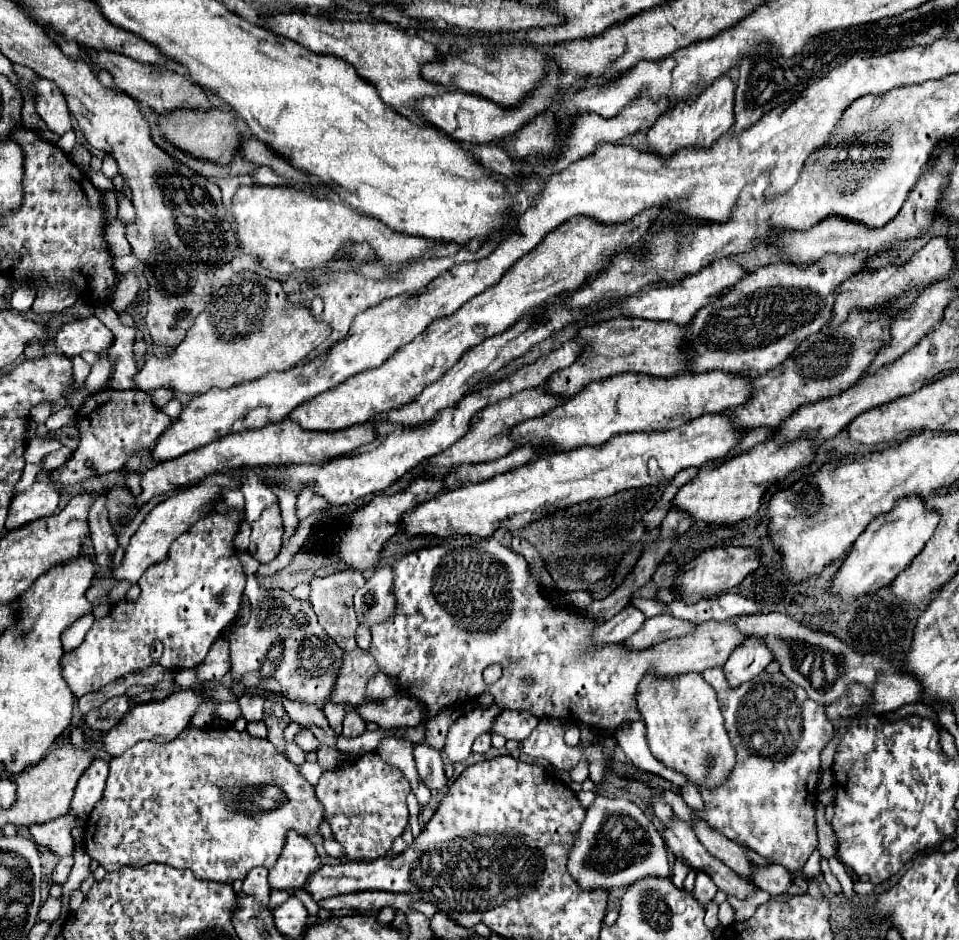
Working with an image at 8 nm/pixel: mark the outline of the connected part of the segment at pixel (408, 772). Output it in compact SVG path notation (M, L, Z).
M387 737L387 739L381 739L377 751L375 751L385 763L389 765L395 765L397 769L403 771L403 775L409 779L411 787L413 787L413 793L417 795L417 801L419 805L425 805L429 803L431 799L431 793L429 789L425 787L425 783L421 783L419 775L417 775L417 769L415 769L415 759L413 759L413 743L407 741L407 739L397 739L397 737Z

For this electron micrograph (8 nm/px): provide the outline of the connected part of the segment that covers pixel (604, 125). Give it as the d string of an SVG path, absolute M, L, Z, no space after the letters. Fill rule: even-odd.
M641 95L641 99L635 99L633 103L629 103L629 107L623 107L623 111L619 111L611 119L605 119L605 117L599 117L593 113L581 115L581 119L577 119L577 123L573 123L573 133L569 131L569 139L565 139L565 143L567 143L565 151L561 153L561 159L557 163L553 163L553 167L557 171L563 171L565 167L569 167L569 163L575 163L577 159L581 159L581 155L593 155L593 151L597 149L597 143L617 143L629 135L647 131L667 109L669 109L669 103L653 103L653 99L649 99L649 95Z

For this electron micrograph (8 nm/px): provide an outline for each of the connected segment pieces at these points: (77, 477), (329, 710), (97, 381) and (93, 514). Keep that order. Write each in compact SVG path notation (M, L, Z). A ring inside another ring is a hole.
M107 389L97 395L91 395L85 401L85 405L77 413L77 423L81 429L79 447L73 453L73 457L51 475L51 481L69 485L69 483L85 481L89 477L99 477L119 471L131 455L135 455L141 449L149 449L157 441L157 437L171 425L171 419L153 405L147 393L139 389L131 389L131 391ZM87 461L93 461L95 469L85 467Z
M327 703L325 705L325 715L327 715L327 721L329 721L331 729L339 735L341 733L341 723L343 723L343 717L345 717L345 707L335 705L335 703Z
M103 351L99 353L99 359L91 365L91 373L87 377L87 389L95 393L107 381L109 381L109 361L107 361L107 351Z
M97 495L97 503L89 509L89 531L95 549L95 561L103 569L109 569L109 561L117 549L117 537L109 521L109 511L105 507L105 495Z

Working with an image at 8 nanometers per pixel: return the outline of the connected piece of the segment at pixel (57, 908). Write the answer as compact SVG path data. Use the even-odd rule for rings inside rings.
M49 895L49 899L43 903L43 907L39 911L39 919L47 921L47 923L53 923L55 919L61 917L61 907L63 907L63 899Z

